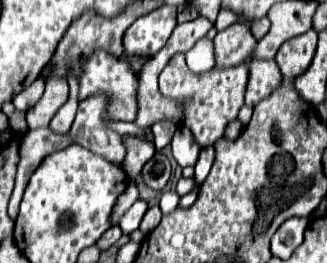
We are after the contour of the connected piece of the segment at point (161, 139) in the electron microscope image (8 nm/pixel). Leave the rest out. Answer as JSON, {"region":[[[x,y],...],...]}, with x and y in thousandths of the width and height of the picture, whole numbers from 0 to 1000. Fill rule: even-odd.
{"region":[[[489,460],[462,483],[471,506],[471,536],[477,536],[477,567],[502,567],[523,540],[526,517],[538,498],[541,479],[517,460]]]}

